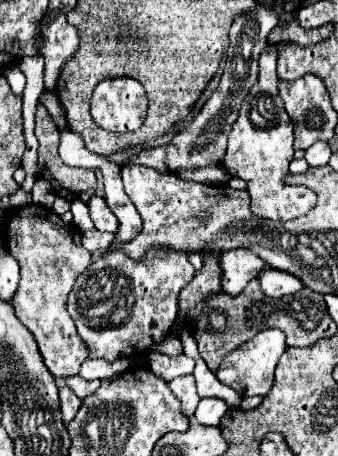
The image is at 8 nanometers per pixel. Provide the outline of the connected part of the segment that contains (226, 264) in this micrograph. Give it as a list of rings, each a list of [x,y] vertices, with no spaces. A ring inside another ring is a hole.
[[[232,249],[224,251],[218,257],[222,269],[222,291],[228,295],[238,295],[248,285],[248,281],[260,275],[266,263],[250,253],[248,249]]]

